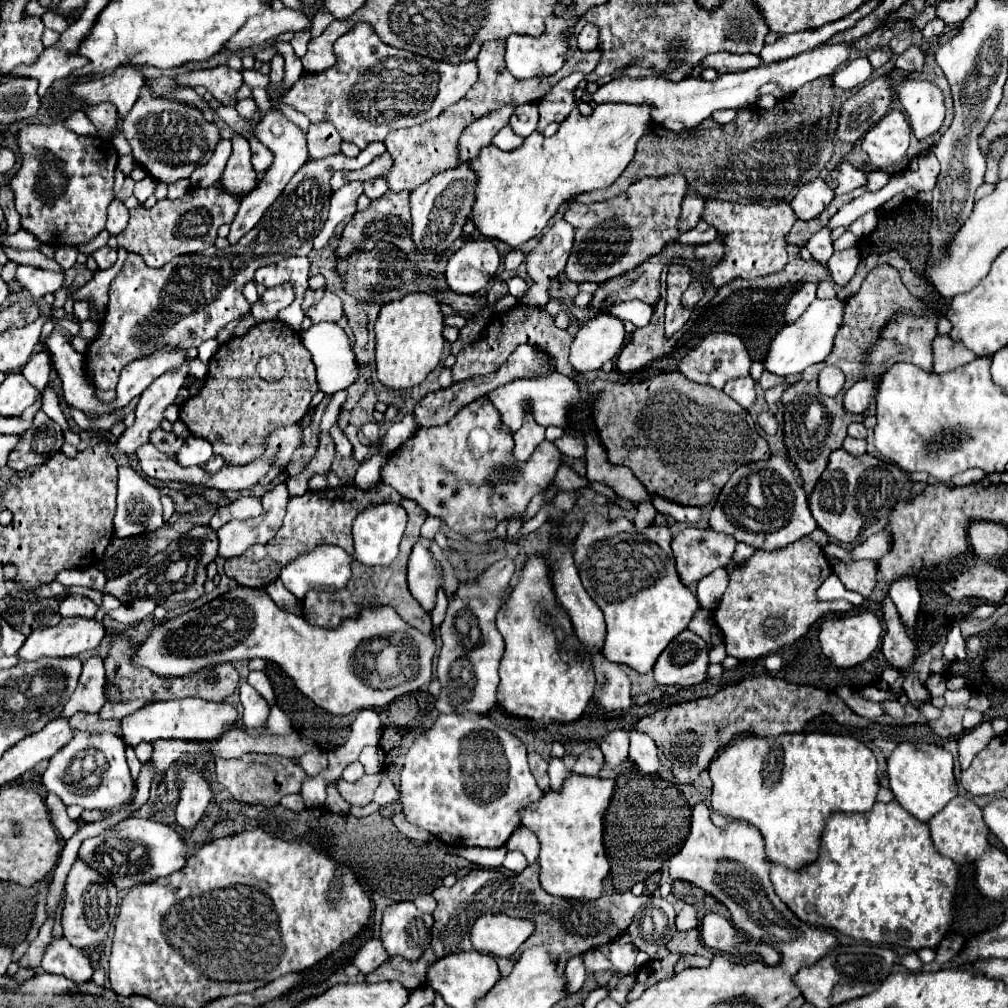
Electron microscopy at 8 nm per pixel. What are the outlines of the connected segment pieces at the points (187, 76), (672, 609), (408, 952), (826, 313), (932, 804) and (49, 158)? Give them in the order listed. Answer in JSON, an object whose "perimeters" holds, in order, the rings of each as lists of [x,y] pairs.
{"perimeters":[[[[215,66],[207,70],[191,70],[191,72],[179,74],[175,82],[183,86],[205,86],[211,94],[217,96],[219,102],[223,102],[225,106],[233,106],[235,92],[243,84],[243,78],[239,72],[227,66]]],[[[599,514],[585,516],[585,526],[575,538],[573,558],[583,588],[599,604],[607,622],[605,656],[623,662],[639,674],[651,672],[667,644],[683,632],[701,608],[697,596],[681,582],[671,552],[667,526],[637,530],[627,518],[605,520]]],[[[397,902],[387,906],[381,924],[381,942],[391,958],[401,956],[409,962],[423,956],[431,942],[433,916],[419,912],[413,902]]],[[[839,296],[831,300],[815,300],[795,322],[787,324],[769,344],[767,356],[765,356],[765,370],[777,374],[777,376],[789,376],[789,374],[801,374],[805,368],[823,362],[833,348],[835,336],[843,324],[843,312],[845,312],[847,300],[841,300]]],[[[901,742],[887,758],[889,788],[895,800],[917,820],[927,822],[935,816],[949,800],[957,796],[957,780],[953,776],[953,756],[949,750],[934,744]]],[[[61,122],[57,124],[51,124],[51,126],[45,126],[45,124],[27,124],[25,128],[21,128],[17,134],[17,144],[19,144],[19,152],[23,156],[23,164],[21,168],[17,170],[17,174],[11,178],[9,186],[11,190],[15,192],[15,208],[17,212],[21,214],[21,226],[25,230],[29,230],[31,234],[35,234],[43,244],[49,244],[49,246],[81,246],[85,242],[91,242],[93,238],[97,238],[97,234],[105,228],[105,222],[107,222],[107,206],[111,202],[113,196],[113,174],[115,174],[115,168],[117,168],[117,152],[111,144],[111,140],[105,140],[105,138],[99,138],[99,136],[79,136],[71,130],[67,130]]]]}

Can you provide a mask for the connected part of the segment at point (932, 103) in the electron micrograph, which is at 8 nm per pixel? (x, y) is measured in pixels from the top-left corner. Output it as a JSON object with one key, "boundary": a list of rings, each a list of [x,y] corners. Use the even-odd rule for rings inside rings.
{"boundary":[[[905,78],[895,84],[893,92],[903,106],[915,136],[931,136],[941,128],[945,104],[943,94],[935,84]]]}

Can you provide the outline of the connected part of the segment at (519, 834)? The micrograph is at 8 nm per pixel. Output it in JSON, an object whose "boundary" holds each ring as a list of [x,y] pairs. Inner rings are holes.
{"boundary":[[[519,826],[519,828],[511,834],[511,838],[507,840],[507,848],[509,848],[509,850],[519,850],[519,852],[523,852],[529,864],[535,864],[535,862],[539,860],[539,840],[537,840],[537,836],[535,836],[529,828],[525,828],[525,826]]]}

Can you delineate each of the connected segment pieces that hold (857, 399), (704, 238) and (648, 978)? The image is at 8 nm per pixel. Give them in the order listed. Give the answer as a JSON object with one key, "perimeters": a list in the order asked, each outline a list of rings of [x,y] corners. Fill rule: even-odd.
{"perimeters":[[[[863,378],[863,380],[857,380],[843,396],[843,406],[845,410],[853,412],[853,414],[861,414],[871,398],[875,396],[875,388],[871,386],[871,378]]],[[[701,220],[695,228],[683,232],[679,236],[679,242],[683,242],[683,244],[707,244],[707,242],[715,240],[717,236],[719,236],[719,232],[715,232],[715,228],[711,228],[711,224]]],[[[669,954],[667,958],[663,958],[663,960],[651,960],[649,964],[645,964],[643,966],[643,980],[639,980],[637,978],[637,982],[635,982],[635,986],[633,986],[633,990],[627,994],[627,1002],[631,1002],[631,1000],[635,1000],[635,998],[639,998],[641,996],[641,992],[645,990],[645,988],[649,988],[649,986],[653,986],[653,984],[657,984],[659,980],[665,980],[665,978],[671,978],[673,976],[673,966],[675,966],[675,962],[679,960],[681,956],[675,956],[675,954]]]]}

